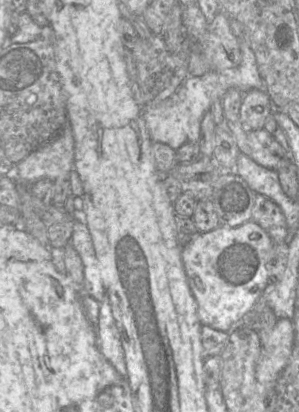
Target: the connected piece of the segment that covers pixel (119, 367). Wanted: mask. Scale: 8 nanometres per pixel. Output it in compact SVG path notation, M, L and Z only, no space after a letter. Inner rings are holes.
M106 292L104 300L100 302L96 332L98 348L103 358L127 380L124 350Z

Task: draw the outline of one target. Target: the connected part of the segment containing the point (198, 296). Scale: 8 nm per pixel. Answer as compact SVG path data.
M250 220L238 227L219 226L209 232L201 232L190 244L181 248L181 259L188 286L197 303L198 316L201 324L209 326L215 330L230 332L239 322L245 319L254 307L262 292L269 284L268 262L271 259L271 252L274 248L274 242L268 233L257 223Z

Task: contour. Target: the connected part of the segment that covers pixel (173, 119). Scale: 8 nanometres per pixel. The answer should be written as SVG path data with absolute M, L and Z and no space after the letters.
M232 19L231 28L240 44L242 55L240 64L222 71L211 70L199 77L188 76L167 99L159 103L147 103L146 106L143 106L142 116L152 141L167 144L174 150L188 142L198 143L203 116L210 111L212 103L221 100L229 89L235 88L242 93L252 89L265 90L265 83L259 74L255 54L242 25Z

